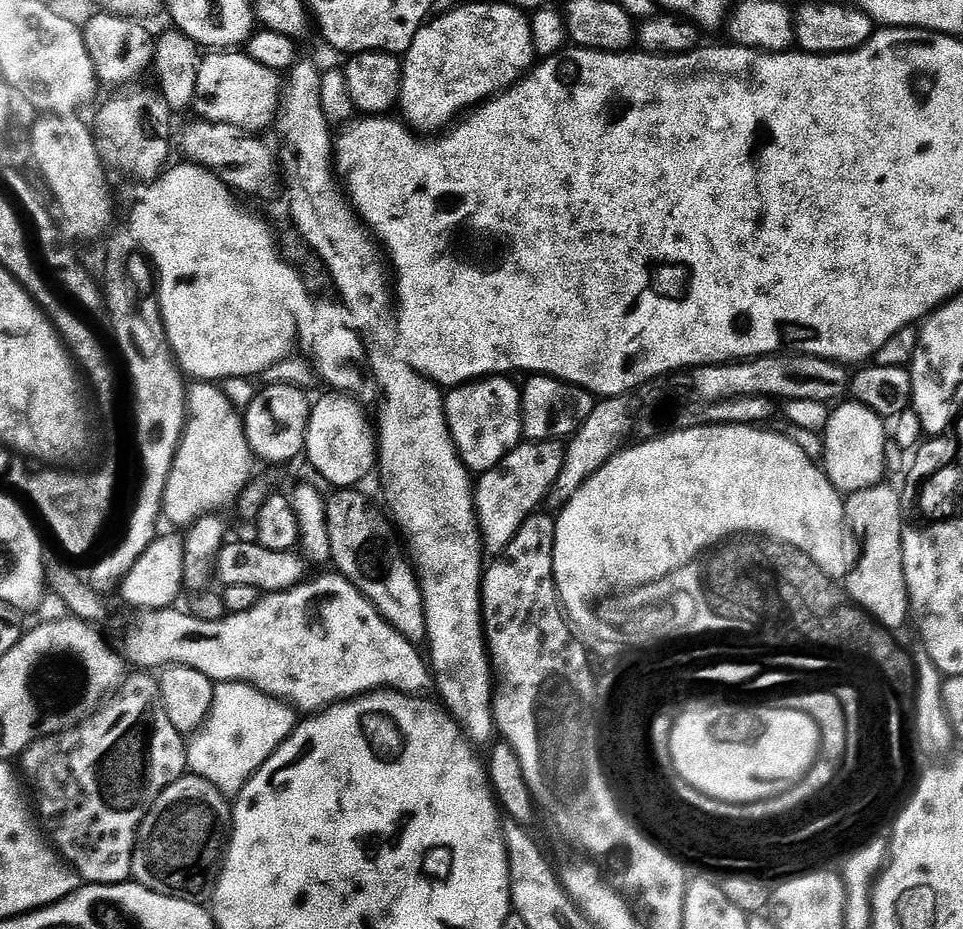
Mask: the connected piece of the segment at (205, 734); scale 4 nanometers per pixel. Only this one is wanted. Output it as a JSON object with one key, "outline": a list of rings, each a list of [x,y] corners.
{"outline":[[[217,683],[208,721],[187,745],[188,772],[206,778],[206,782],[213,784],[225,798],[235,798],[248,784],[248,779],[292,735],[297,723],[293,705],[268,695],[253,684]]]}

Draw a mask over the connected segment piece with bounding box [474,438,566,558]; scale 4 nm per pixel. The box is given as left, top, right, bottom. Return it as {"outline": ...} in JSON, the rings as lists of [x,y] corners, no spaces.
{"outline":[[[559,439],[530,440],[517,444],[513,452],[507,452],[488,472],[483,473],[475,481],[474,495],[476,497],[476,516],[480,519],[480,535],[484,538],[484,546],[487,555],[492,558],[499,557],[500,553],[514,538],[514,534],[526,522],[529,516],[537,511],[540,502],[549,495],[552,483],[558,478],[558,474],[564,465],[565,445]]]}

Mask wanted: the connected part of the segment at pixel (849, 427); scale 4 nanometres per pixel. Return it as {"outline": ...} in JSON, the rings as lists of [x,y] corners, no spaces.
{"outline":[[[841,403],[841,408],[833,407],[828,417],[828,425],[823,430],[824,460],[822,471],[828,481],[841,494],[851,494],[866,490],[885,479],[884,455],[889,437],[884,436],[885,421],[874,410],[864,404]]]}

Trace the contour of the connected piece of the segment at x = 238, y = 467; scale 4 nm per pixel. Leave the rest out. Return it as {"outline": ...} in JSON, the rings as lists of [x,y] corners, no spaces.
{"outline":[[[189,387],[186,395],[188,419],[164,491],[162,516],[172,524],[191,526],[197,520],[207,517],[207,512],[216,512],[234,503],[236,496],[238,500],[253,479],[254,457],[244,433],[241,413],[224,392],[220,396],[204,396],[204,392],[196,396],[196,392]]]}

